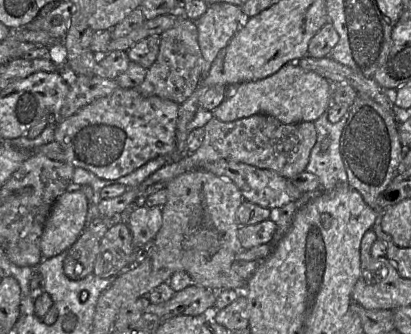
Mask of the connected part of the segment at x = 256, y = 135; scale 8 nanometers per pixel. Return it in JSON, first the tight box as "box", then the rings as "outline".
{"box":[98,114,317,218],"outline":[[[265,114],[253,115],[232,122],[223,122],[213,117],[205,125],[203,144],[195,153],[170,161],[140,185],[129,188],[121,196],[102,199],[98,204],[99,214],[103,218],[112,218],[121,214],[128,207],[165,188],[177,176],[201,169],[204,164],[218,160],[245,163],[274,171],[287,179],[294,178],[305,171],[316,139],[317,132],[313,122],[284,124]]]}

